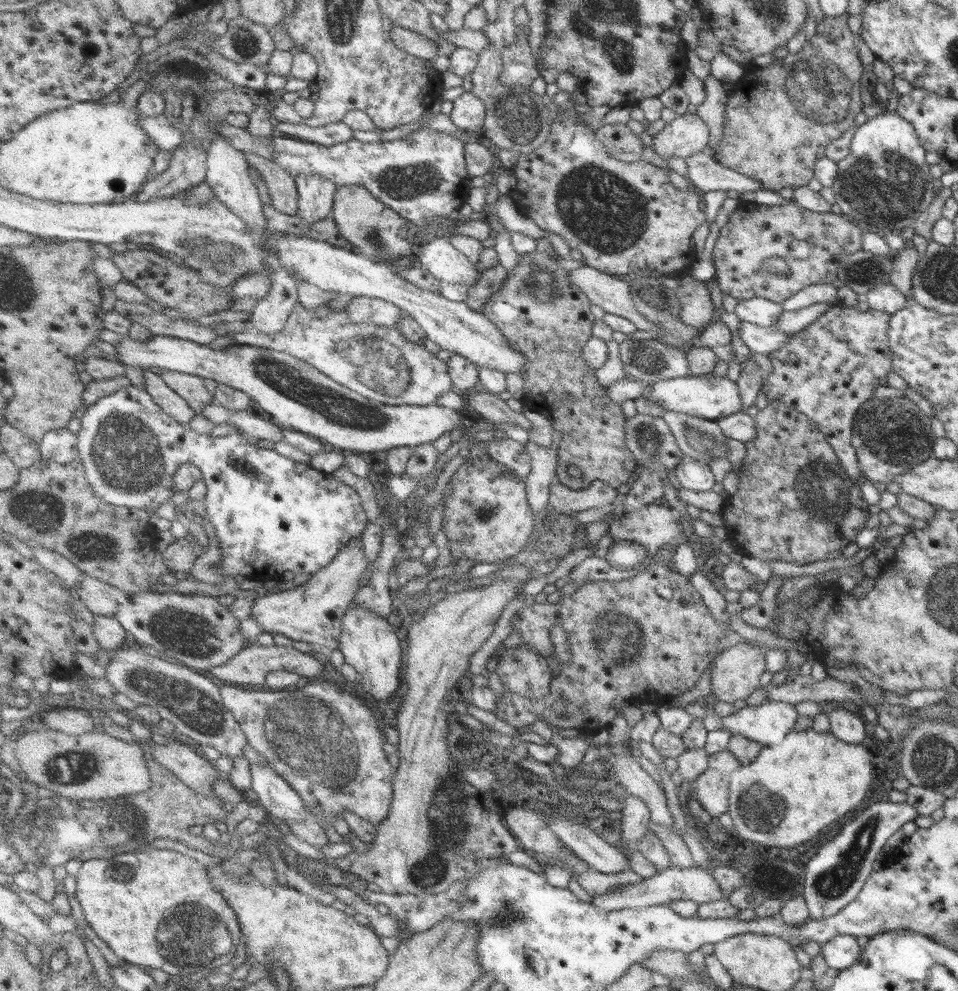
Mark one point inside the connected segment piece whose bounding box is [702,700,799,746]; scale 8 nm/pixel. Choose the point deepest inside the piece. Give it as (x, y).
(768, 723)

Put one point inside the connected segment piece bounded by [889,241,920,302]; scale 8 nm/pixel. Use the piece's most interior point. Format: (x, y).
(906, 260)

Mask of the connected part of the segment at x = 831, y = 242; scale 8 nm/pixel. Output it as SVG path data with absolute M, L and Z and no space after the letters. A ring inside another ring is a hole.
M794 199L781 205L764 205L743 200L730 215L726 225L718 232L712 258L715 280L724 295L729 294L739 301L760 297L781 304L805 286L828 284L837 280L836 274L841 262L845 261L846 256L852 256L860 250L862 250L862 230L842 214L812 212L802 208ZM798 242L808 244L810 248L808 258L794 256L794 246Z

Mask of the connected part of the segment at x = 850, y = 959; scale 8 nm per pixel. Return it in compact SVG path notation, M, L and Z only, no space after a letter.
M838 935L821 944L821 953L830 968L843 971L848 968L861 953L856 937Z

